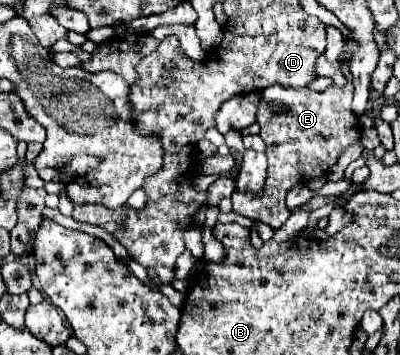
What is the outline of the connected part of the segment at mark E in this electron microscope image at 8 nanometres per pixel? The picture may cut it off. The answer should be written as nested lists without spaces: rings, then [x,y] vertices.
[[[352,83],[346,87],[330,87],[324,95],[312,89],[304,91],[284,91],[284,87],[266,87],[262,91],[256,121],[260,125],[260,137],[266,143],[268,155],[268,179],[260,199],[254,199],[250,193],[234,191],[232,203],[234,211],[268,223],[272,229],[288,219],[288,209],[284,209],[284,197],[288,189],[300,181],[310,181],[312,177],[324,175],[340,157],[340,153],[360,137],[358,117],[352,113]]]

